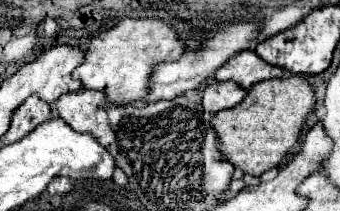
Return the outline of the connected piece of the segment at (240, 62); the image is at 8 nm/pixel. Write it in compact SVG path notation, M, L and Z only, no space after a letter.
M244 50L236 56L232 56L224 66L220 66L214 74L216 80L232 80L244 90L250 90L256 82L268 80L268 78L278 78L284 76L286 70L278 66L270 66L264 62L256 52Z

